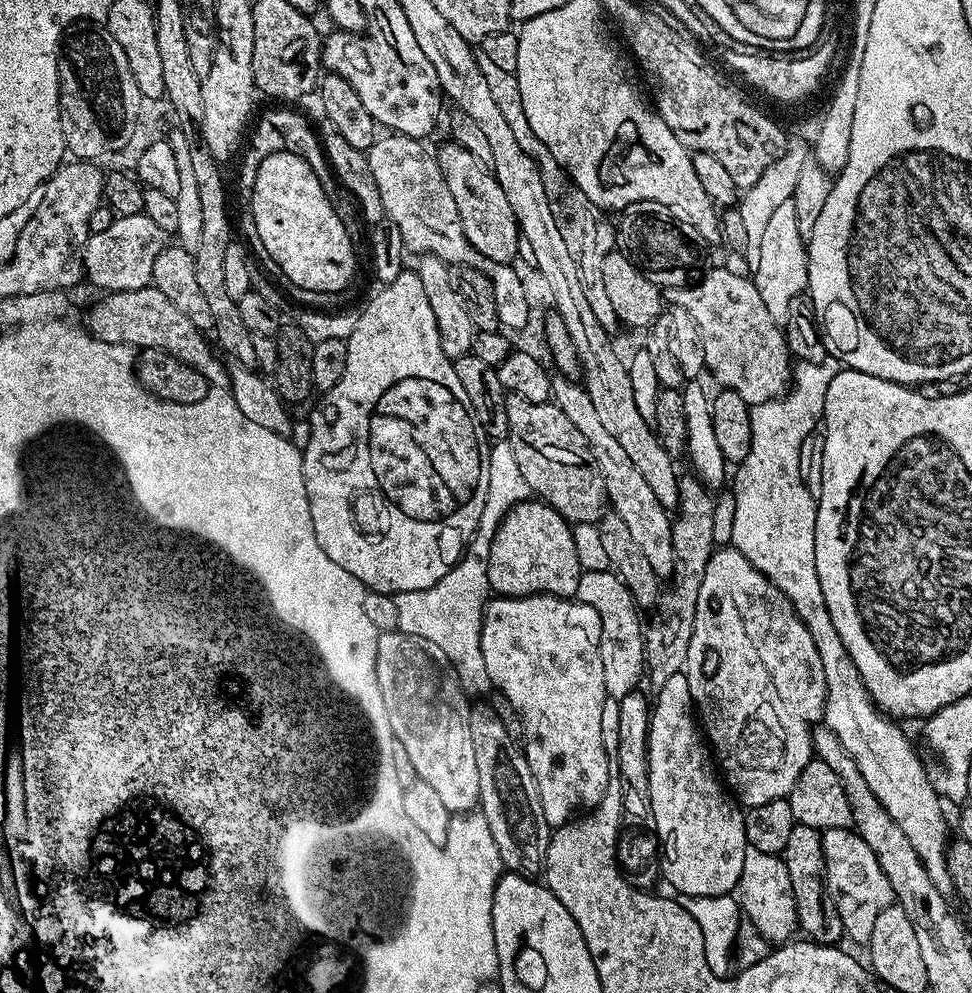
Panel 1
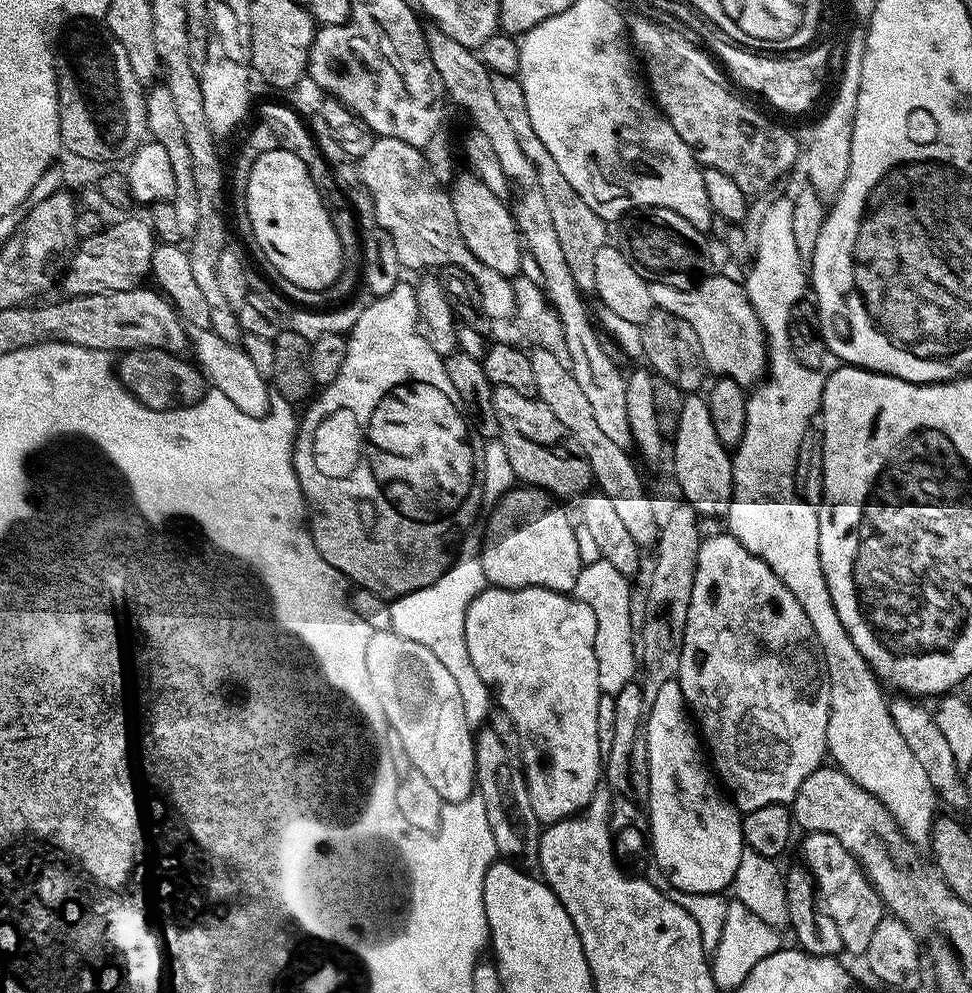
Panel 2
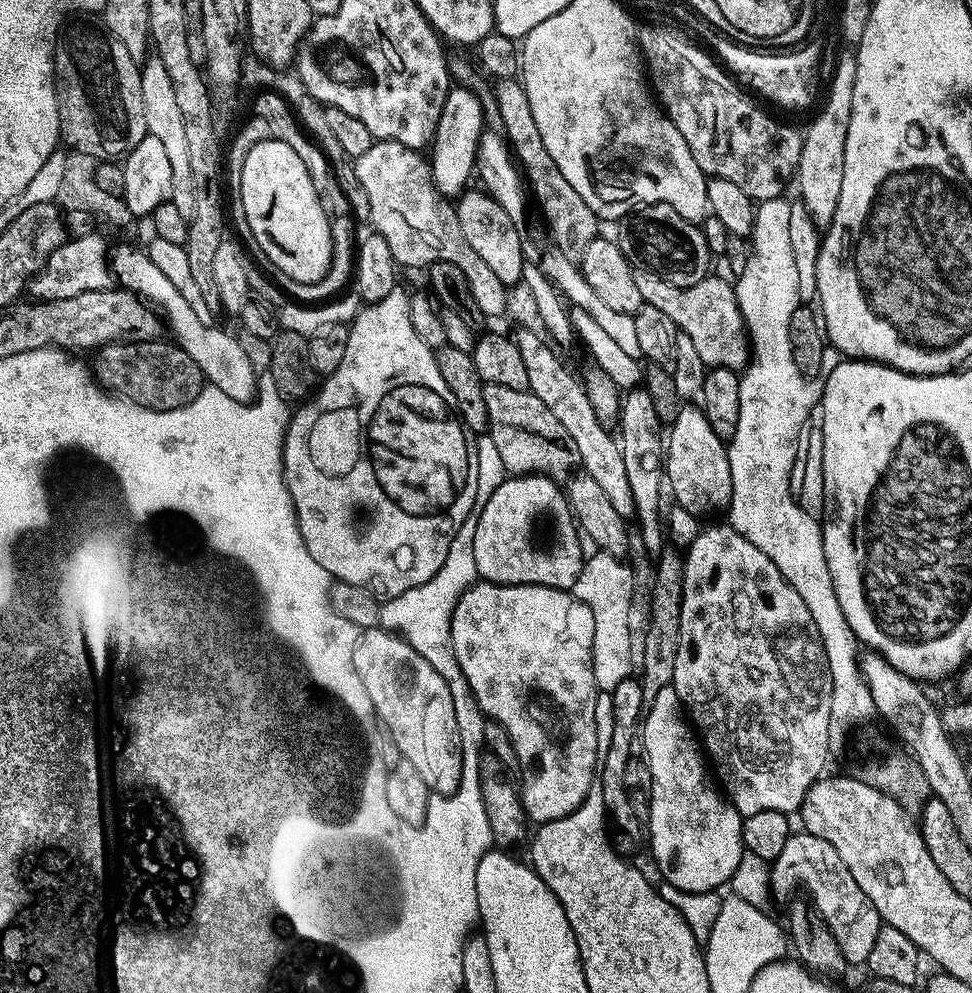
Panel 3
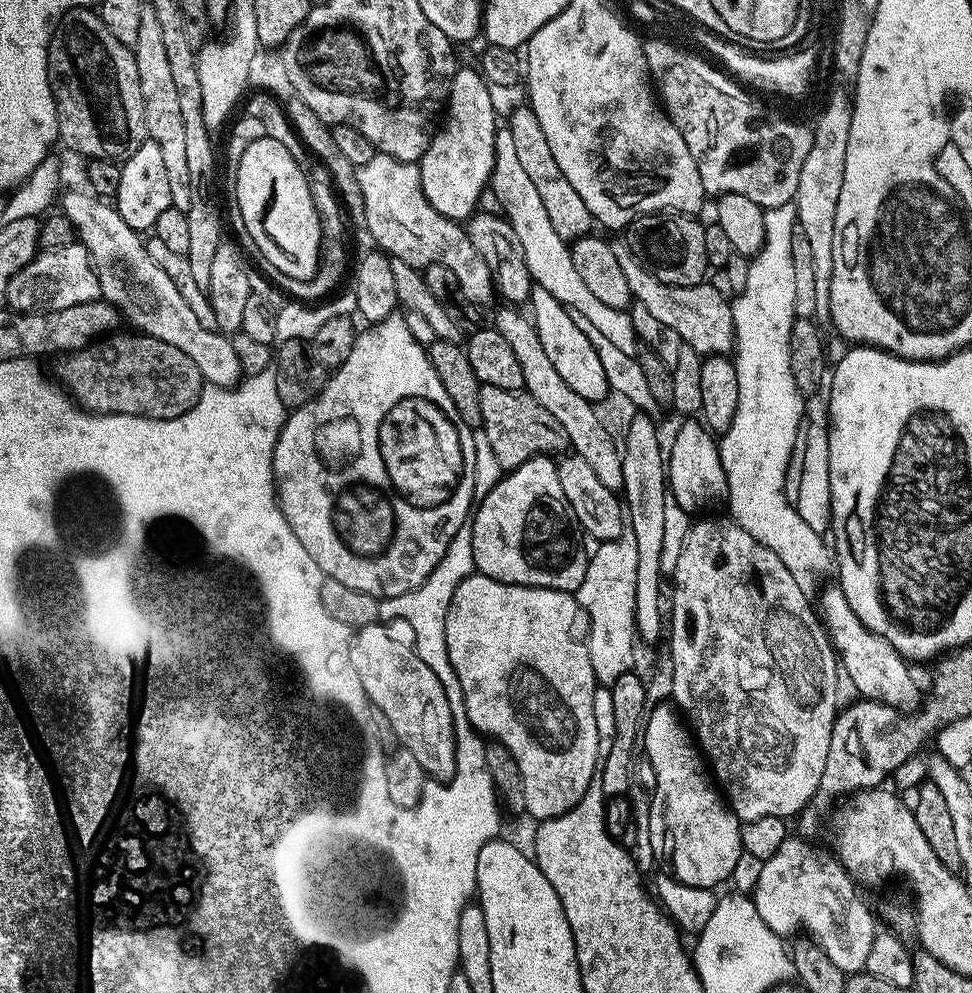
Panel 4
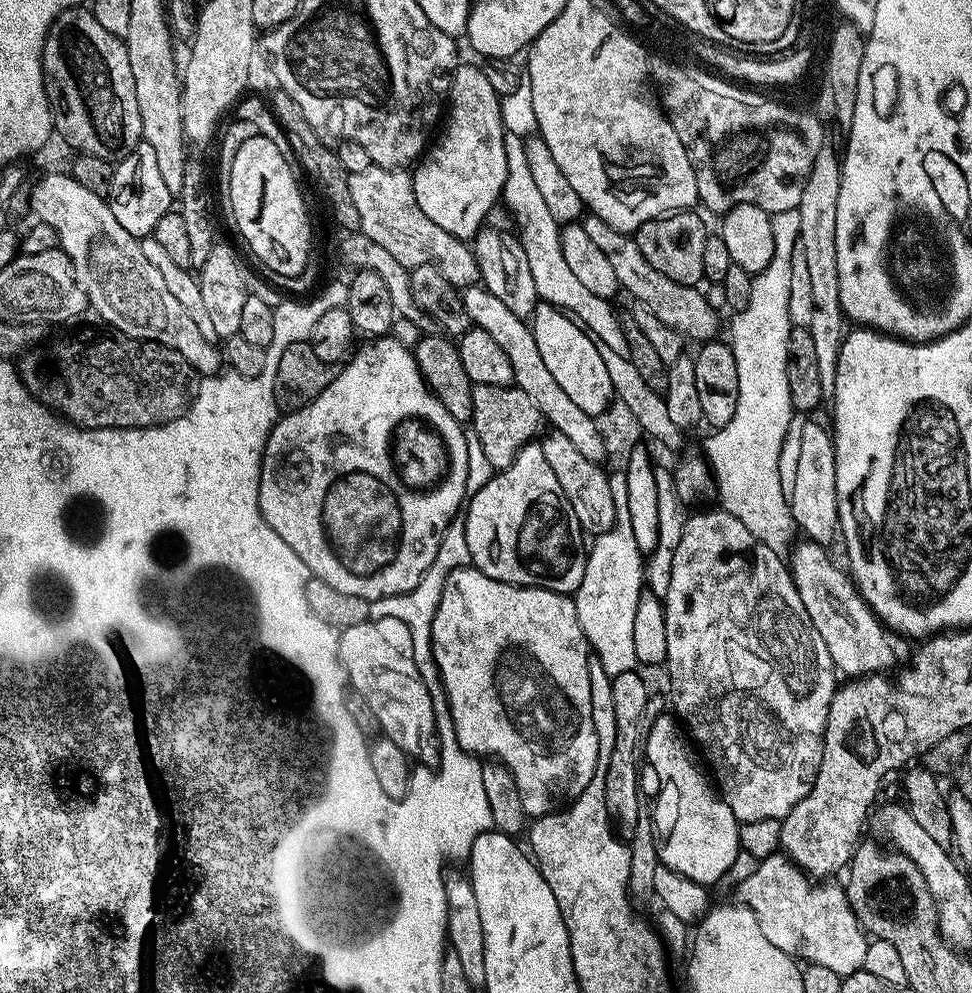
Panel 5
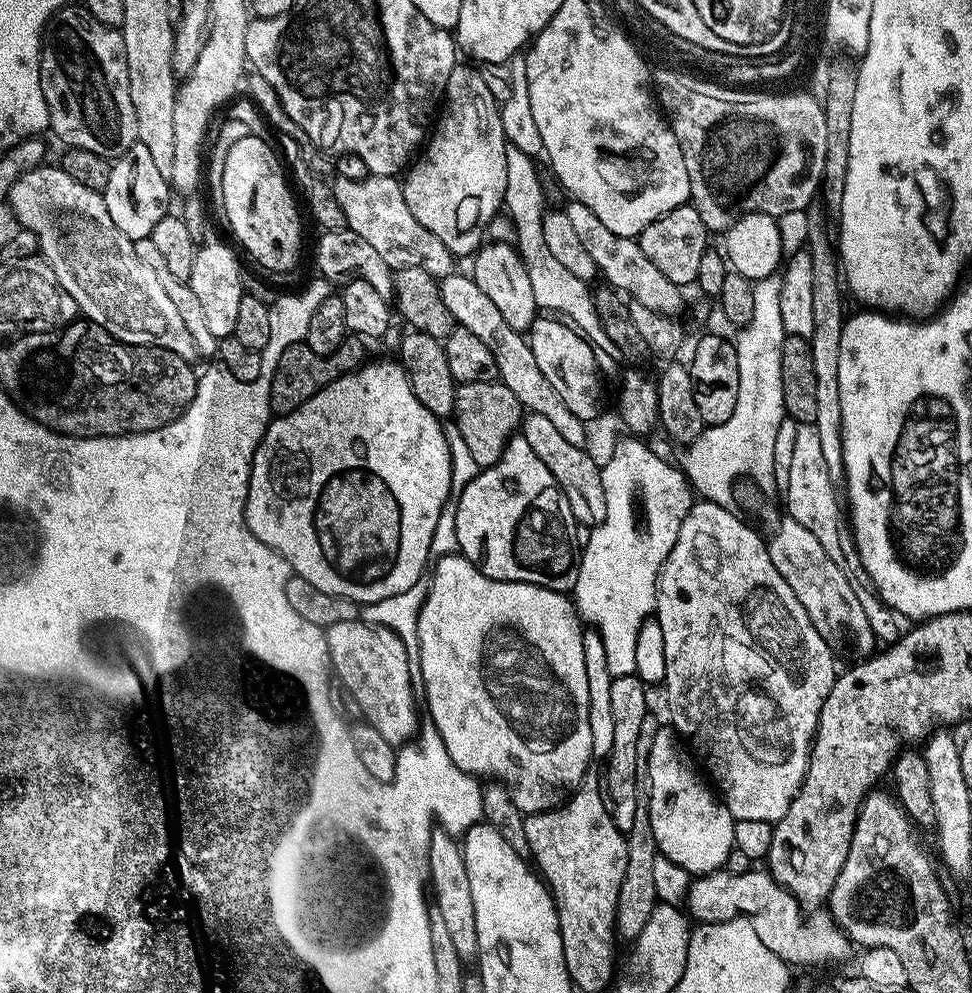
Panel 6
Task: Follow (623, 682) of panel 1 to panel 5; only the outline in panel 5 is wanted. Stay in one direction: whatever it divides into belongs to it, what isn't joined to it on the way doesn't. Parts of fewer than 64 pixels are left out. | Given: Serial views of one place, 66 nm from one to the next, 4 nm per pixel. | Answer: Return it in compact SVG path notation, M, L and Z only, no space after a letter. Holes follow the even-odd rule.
M616 474L611 477L611 481L616 503L616 521L610 530L591 541L587 549L586 574L582 574L580 589L575 592L574 599L578 622L588 640L589 649L594 653L594 659L602 662L602 670L606 670L608 676L614 677L631 672L637 667L633 639L634 616L640 595L646 586L645 557L634 542L630 515L627 514L624 477Z

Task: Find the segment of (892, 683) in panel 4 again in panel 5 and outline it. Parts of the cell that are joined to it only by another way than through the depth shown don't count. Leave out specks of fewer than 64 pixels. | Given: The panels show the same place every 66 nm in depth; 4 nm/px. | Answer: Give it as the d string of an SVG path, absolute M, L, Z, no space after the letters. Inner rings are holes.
M804 538L787 553L786 563L792 574L794 586L802 598L802 606L806 606L806 614L810 614L810 622L814 622L814 630L818 630L822 642L826 642L826 650L830 650L830 658L837 673L844 675L845 672L845 677L848 678L887 673L889 671L887 668L892 664L892 644L888 641L889 633L872 613L872 607L861 598L856 585L852 583L851 575L841 565L840 569L828 557L828 551L825 545Z

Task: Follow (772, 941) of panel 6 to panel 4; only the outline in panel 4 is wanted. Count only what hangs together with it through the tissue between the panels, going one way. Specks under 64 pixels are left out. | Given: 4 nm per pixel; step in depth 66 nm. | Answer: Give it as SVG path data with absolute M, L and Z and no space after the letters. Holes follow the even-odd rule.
M799 839L784 840L782 846L778 846L778 854L763 861L758 880L750 891L754 906L758 914L762 914L762 922L766 922L766 926L770 926L774 934L788 938L791 932L796 932L799 928L808 928L807 935L823 950L826 958L830 958L830 962L838 966L838 970L846 974L862 972L866 966L866 957L870 954L870 945L874 943L878 931L877 917L873 909L871 912L867 902L860 897L861 889L857 881L848 875L839 859L831 851L819 852L818 849L811 848L807 839Z

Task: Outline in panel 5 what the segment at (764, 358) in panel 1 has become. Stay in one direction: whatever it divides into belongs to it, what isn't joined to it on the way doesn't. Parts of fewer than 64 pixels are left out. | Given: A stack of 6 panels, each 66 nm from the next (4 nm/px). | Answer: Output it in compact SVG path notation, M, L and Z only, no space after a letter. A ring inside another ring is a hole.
M585 215L582 227L587 237L598 246L598 250L606 254L614 274L618 274L621 289L625 293L628 291L635 303L645 304L650 311L658 314L658 318L662 318L662 322L666 322L666 326L670 326L689 341L707 342L719 333L716 331L720 328L720 320L716 317L711 302L699 292L699 287L679 284L666 278L666 274L658 274L658 270L654 270L654 266L650 266L650 262L642 258L642 250L638 250L635 239L629 233L620 232L614 226L602 222L602 218Z

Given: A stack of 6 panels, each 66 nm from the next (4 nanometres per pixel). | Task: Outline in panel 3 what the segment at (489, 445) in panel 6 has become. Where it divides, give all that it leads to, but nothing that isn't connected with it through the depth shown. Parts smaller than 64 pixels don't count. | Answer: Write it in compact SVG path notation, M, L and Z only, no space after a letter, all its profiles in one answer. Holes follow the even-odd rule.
M485 384L484 393L490 435L494 446L498 446L498 452L502 454L505 473L512 476L539 474L560 482L573 471L572 467L580 464L574 438L570 438L566 426L562 426L562 422L554 418L542 398L530 391L509 390L507 386L493 384Z

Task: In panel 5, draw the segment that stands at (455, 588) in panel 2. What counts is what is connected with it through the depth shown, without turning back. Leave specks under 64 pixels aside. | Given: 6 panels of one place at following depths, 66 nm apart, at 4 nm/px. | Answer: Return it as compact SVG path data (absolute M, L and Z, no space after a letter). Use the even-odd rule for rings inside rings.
M456 538L456 541L452 544L452 552L453 556L447 556L447 554L437 556L436 561L426 570L426 574L422 574L422 578L418 582L418 586L414 586L414 590L410 590L401 596L391 596L390 598L371 601L369 606L369 614L372 618L393 616L402 622L406 622L406 626L410 630L410 638L414 642L414 658L420 671L420 677L429 682L435 681L438 676L436 660L432 656L434 614L438 610L442 590L446 587L446 578L452 573L453 568L465 563L468 547L463 538Z

